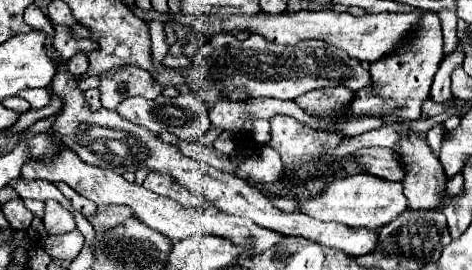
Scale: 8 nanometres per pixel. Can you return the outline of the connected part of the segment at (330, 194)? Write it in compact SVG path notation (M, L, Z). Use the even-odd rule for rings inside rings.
M368 173L334 179L314 199L300 197L300 199L296 199L296 203L298 203L300 213L314 217L318 221L334 221L334 223L342 223L348 227L366 227L366 229L380 229L408 209L408 201L404 197L402 183L384 181L384 179L372 177Z

